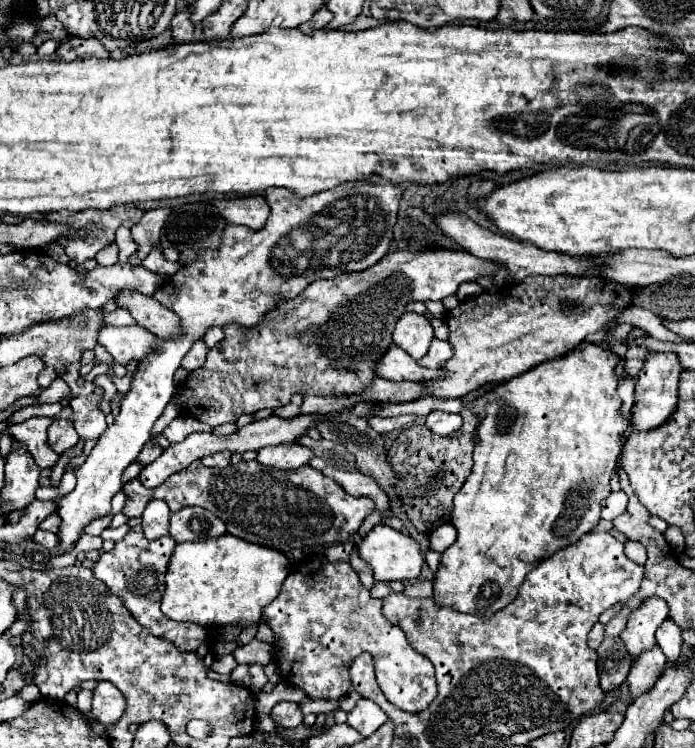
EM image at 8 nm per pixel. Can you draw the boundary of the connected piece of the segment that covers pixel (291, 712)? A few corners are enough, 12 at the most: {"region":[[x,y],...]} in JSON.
{"region":[[279,702],[271,710],[275,724],[295,728],[303,722],[295,702]]}

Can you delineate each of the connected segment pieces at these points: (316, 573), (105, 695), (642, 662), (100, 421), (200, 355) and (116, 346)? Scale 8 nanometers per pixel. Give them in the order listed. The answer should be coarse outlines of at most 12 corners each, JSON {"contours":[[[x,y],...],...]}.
{"contours":[[[311,556],[263,608],[283,680],[339,700],[369,652],[407,712],[433,664],[349,562]],[[105,680],[93,692],[93,718],[105,728],[121,720],[127,700]],[[659,646],[643,652],[627,676],[629,702],[649,692],[667,658]],[[101,394],[75,396],[73,426],[85,440],[105,428]],[[203,340],[191,346],[183,358],[189,372],[201,368],[207,350]],[[107,326],[99,344],[127,366],[161,340],[139,326]]]}

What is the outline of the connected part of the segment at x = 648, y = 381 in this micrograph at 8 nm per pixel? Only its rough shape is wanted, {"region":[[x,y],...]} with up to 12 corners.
{"region":[[675,354],[647,356],[631,430],[663,426],[679,402]]}

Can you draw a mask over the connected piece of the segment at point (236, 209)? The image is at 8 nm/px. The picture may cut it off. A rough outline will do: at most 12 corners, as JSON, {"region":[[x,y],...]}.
{"region":[[265,196],[213,200],[231,224],[259,230],[269,218]]}

